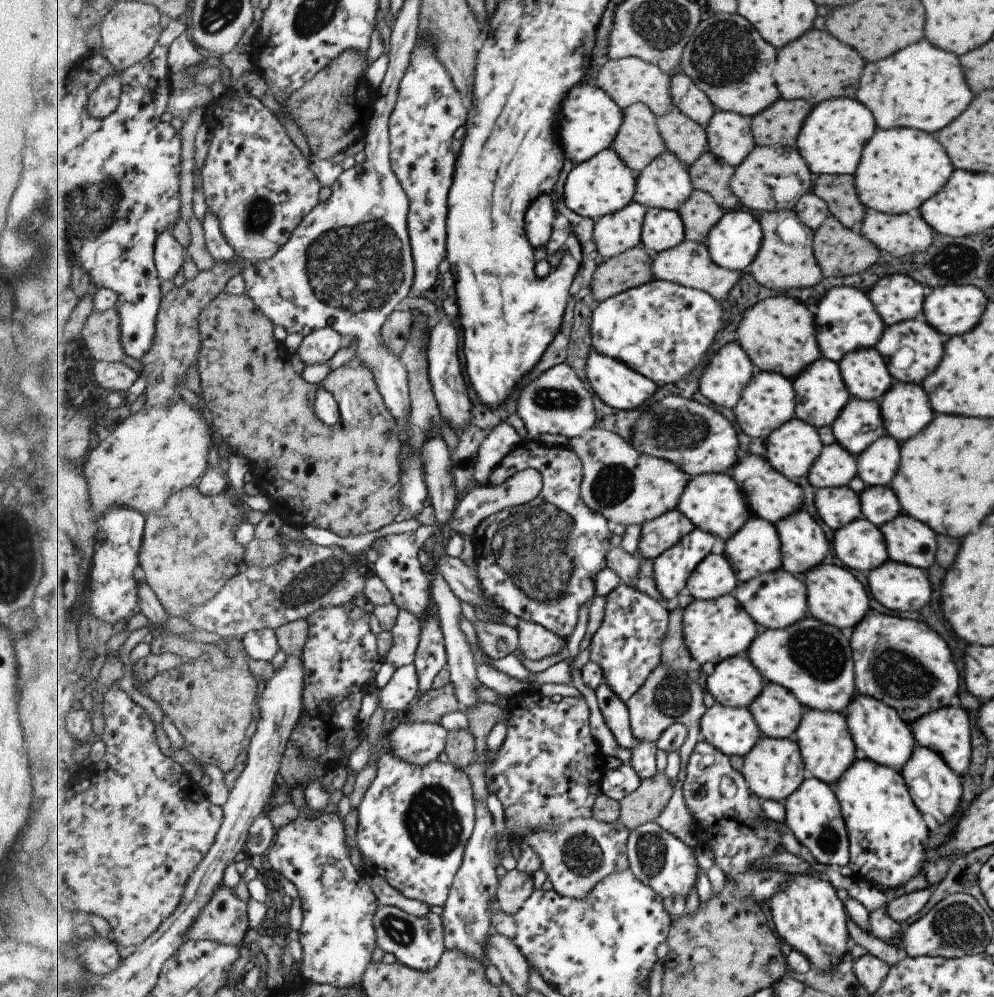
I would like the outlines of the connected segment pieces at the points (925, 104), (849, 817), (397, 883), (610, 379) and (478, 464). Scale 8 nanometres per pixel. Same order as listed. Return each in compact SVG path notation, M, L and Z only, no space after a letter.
M923 39L879 62L867 64L857 100L873 112L878 129L910 127L933 135L951 124L974 98L959 68L957 56Z
M859 755L846 774L831 788L837 798L841 817L847 830L848 866L852 872L850 877L852 880L867 881L876 887L897 888L922 871L923 860L927 856L925 850L929 844L927 824L923 822L922 814L913 805L899 771L887 766L879 766L878 763L871 762Z
M387 752L383 755L383 758L379 760L377 778L373 780L371 787L367 790L361 805L358 807L357 841L367 865L375 868L377 874L385 878L396 890L399 890L399 892L409 899L421 900L421 902L425 902L425 904L429 904L429 906L444 907L450 898L451 890L455 884L455 878L458 877L459 870L462 869L466 849L471 836L474 834L476 825L477 815L473 786L471 786L471 780L469 780L469 776L465 774L464 770L459 769L453 763L447 762L444 758L429 762L429 764L414 764L413 762L407 762L406 759L397 758L397 756L391 752Z
M592 348L589 358L586 359L585 369L588 381L598 398L609 407L619 411L633 413L634 410L645 407L654 398L660 387L653 380L646 378L638 371L632 370L625 362L615 360L611 356L605 356L605 354L597 352L595 348Z
M500 423L491 434L481 442L477 450L477 458L473 464L473 477L478 484L486 485L488 476L502 458L521 441L522 437L508 424Z

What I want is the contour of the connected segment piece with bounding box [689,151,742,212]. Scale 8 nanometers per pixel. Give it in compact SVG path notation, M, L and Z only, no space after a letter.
M708 151L689 168L695 189L711 194L724 212L742 208L738 196L731 189L736 167Z

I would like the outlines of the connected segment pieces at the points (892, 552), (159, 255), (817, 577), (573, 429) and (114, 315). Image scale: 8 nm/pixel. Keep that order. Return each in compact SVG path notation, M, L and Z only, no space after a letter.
M904 513L879 527L891 561L926 570L935 554L935 534Z
M167 230L159 234L158 244L155 246L154 258L158 267L159 278L173 280L175 274L181 271L183 262L189 258L188 250L179 244L179 240Z
M831 563L815 566L811 572L805 574L804 582L809 592L810 613L819 622L833 626L837 630L853 630L865 619L865 612L869 610L869 598L863 586L847 570L835 568L835 564Z
M568 362L559 364L545 374L539 376L535 382L531 382L521 390L521 400L517 410L521 420L528 430L527 436L537 440L541 434L564 435L568 439L583 436L587 430L593 430L597 416L593 400L595 396L585 388L581 378L575 374L573 365Z
M116 307L105 312L94 311L85 324L82 339L88 352L97 360L123 360L127 354L121 342L121 318Z

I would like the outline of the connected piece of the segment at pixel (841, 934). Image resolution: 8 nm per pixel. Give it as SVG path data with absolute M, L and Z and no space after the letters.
M791 874L789 882L783 884L781 892L768 904L780 938L792 949L802 951L814 963L814 968L825 972L839 964L847 950L849 934L843 906L827 882L821 882L817 874Z

